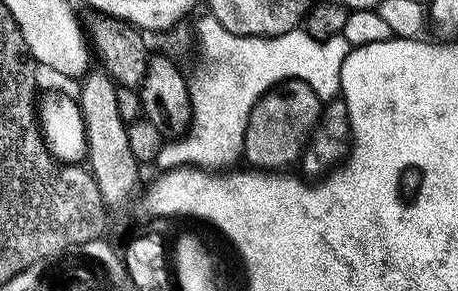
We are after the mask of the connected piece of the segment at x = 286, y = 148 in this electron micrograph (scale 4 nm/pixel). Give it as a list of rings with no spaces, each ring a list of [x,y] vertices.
[[[287,80],[278,88],[272,88],[262,96],[249,118],[249,130],[245,134],[243,154],[252,169],[282,173],[291,170],[295,163],[304,159],[315,129],[325,115],[324,101],[319,94],[300,80]]]

